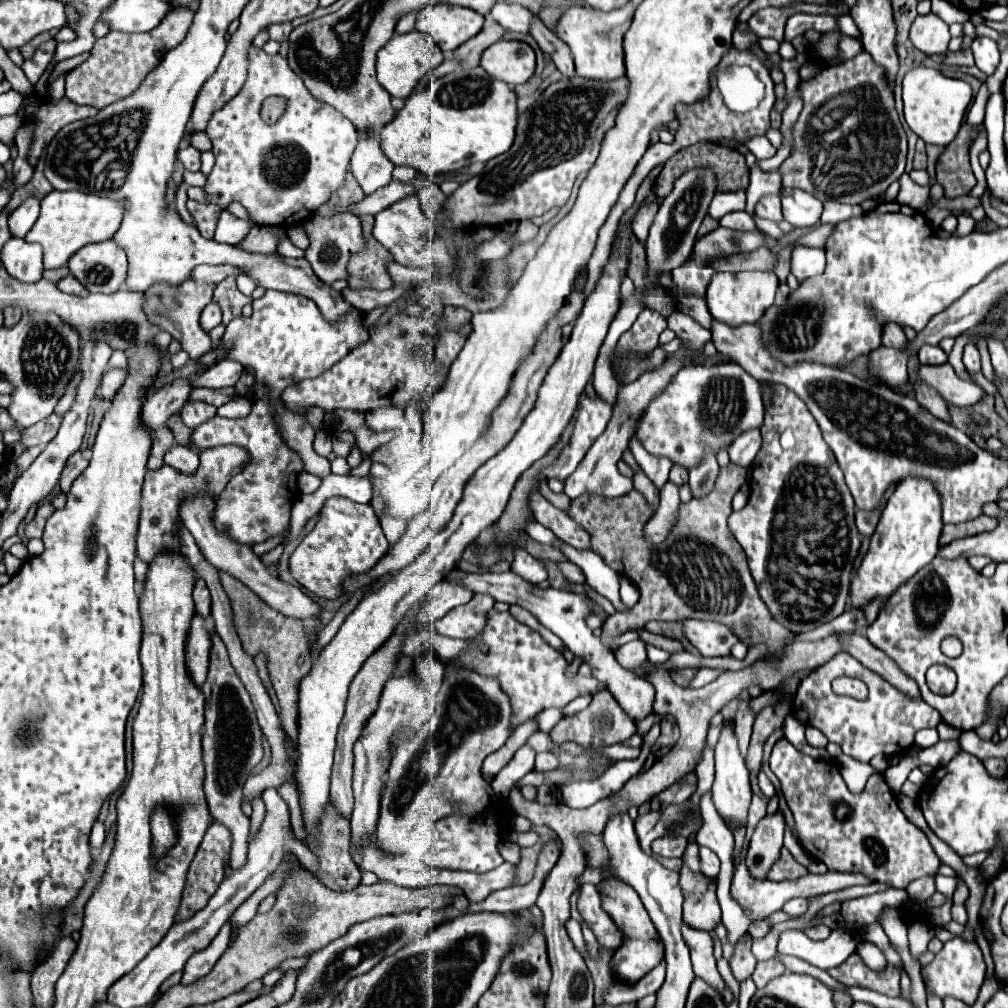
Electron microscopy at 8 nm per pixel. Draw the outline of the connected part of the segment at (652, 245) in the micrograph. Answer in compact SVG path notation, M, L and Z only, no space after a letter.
M691 168L673 182L671 194L667 194L661 200L655 220L649 228L649 238L647 238L649 282L655 282L659 286L659 280L657 280L659 270L677 268L691 256L693 244L695 244L695 234L699 230L701 220L707 214L707 208L715 196L715 192L717 192L717 178L711 172L711 168Z

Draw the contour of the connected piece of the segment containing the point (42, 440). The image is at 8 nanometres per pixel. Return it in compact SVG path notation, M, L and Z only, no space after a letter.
M51 414L47 420L41 420L37 426L29 426L19 442L21 442L23 448L45 446L45 444L49 444L57 436L59 426L61 426L61 416Z

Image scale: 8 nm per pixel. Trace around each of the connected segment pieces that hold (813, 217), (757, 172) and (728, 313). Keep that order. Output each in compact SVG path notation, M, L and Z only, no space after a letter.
M783 188L781 204L783 204L783 218L795 228L815 226L823 212L823 204L815 196L799 188Z
M753 166L749 172L749 186L747 186L747 212L753 214L755 204L759 202L761 196L765 194L779 194L781 190L781 172L779 170L771 170L765 172L759 166Z
M717 272L707 286L705 302L711 316L719 322L739 326L755 324L763 312L773 304L779 280L773 272Z

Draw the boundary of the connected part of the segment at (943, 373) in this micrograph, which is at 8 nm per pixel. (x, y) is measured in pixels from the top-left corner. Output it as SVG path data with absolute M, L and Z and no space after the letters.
M949 362L941 366L919 366L919 376L927 384L931 384L935 390L939 390L945 402L953 406L965 408L985 398L985 390L973 382L961 380Z

